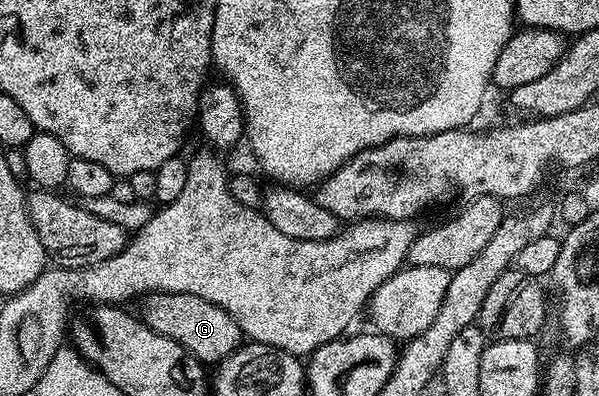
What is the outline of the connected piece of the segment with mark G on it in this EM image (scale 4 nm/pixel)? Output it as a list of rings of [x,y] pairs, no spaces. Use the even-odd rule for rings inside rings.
[[[153,291],[143,296],[139,303],[138,318],[151,331],[162,333],[162,337],[170,337],[170,341],[178,341],[178,345],[185,347],[205,365],[218,365],[242,345],[238,321],[234,321],[226,309],[218,309],[218,305],[202,301],[202,297],[194,297],[194,293]]]

